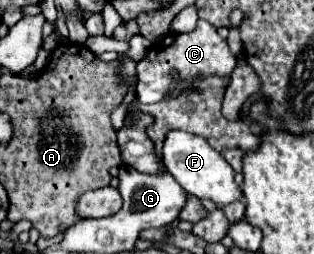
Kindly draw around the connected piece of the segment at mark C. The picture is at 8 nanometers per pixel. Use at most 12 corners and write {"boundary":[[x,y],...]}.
{"boundary":[[198,19],[190,33],[154,43],[136,65],[136,95],[170,95],[178,69],[188,81],[228,77],[236,67],[226,39]]}

